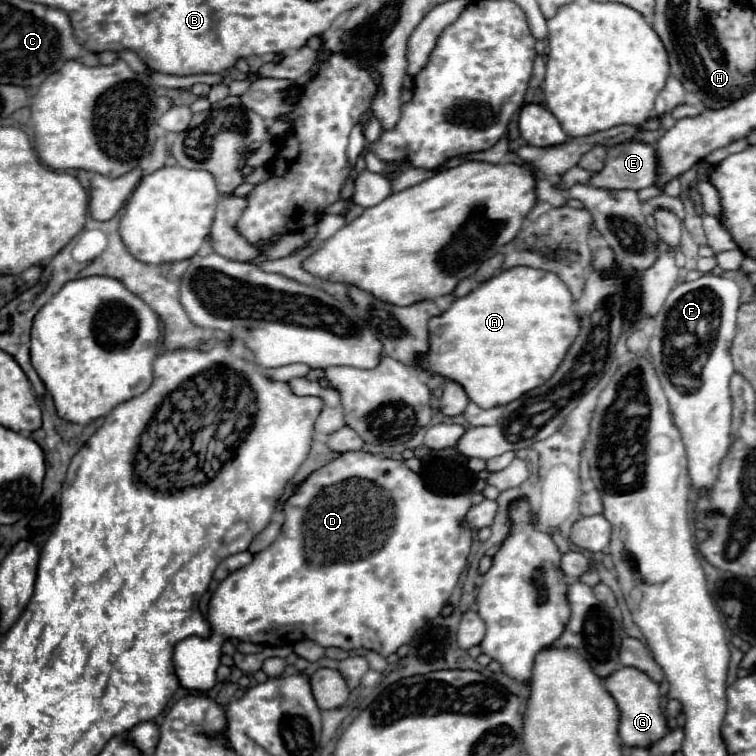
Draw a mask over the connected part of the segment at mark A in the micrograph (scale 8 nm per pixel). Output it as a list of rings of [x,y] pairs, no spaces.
[[[513,267],[453,301],[443,315],[429,321],[431,349],[423,355],[421,367],[455,377],[479,407],[501,407],[551,379],[573,345],[579,325],[571,291],[555,273]]]

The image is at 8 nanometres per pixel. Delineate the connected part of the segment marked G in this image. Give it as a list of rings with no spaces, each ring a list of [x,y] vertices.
[[[619,669],[607,681],[603,683],[605,689],[615,699],[619,711],[621,711],[621,723],[619,723],[619,737],[625,747],[653,747],[659,739],[663,739],[671,729],[667,727],[667,719],[661,709],[661,693],[659,685],[651,681],[645,673],[639,673],[639,669]]]

